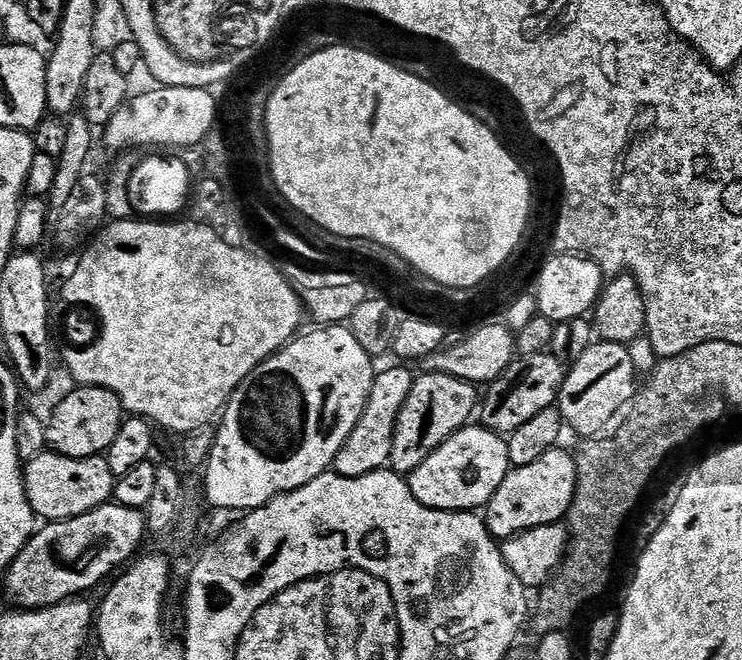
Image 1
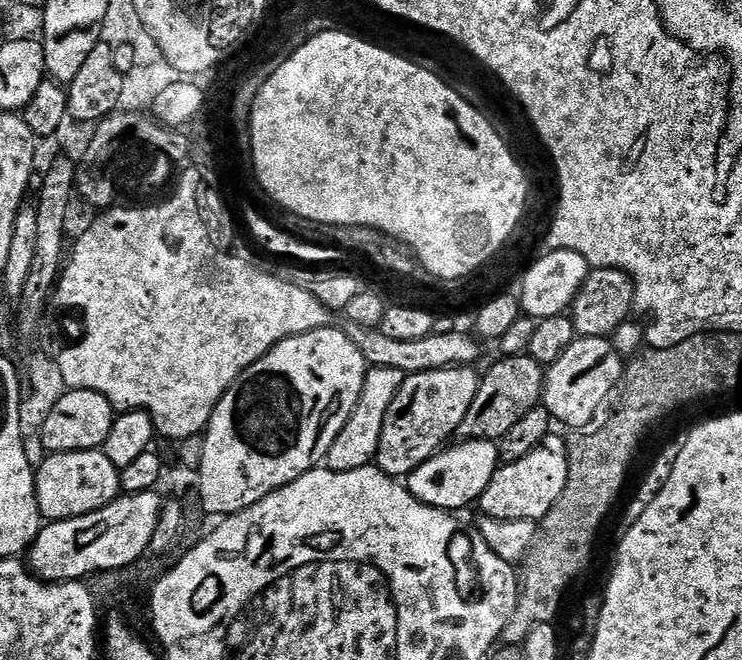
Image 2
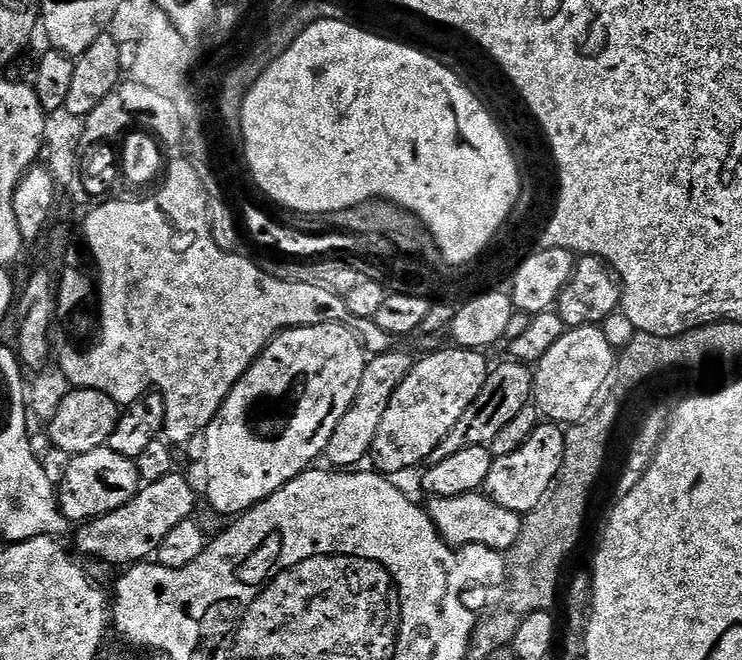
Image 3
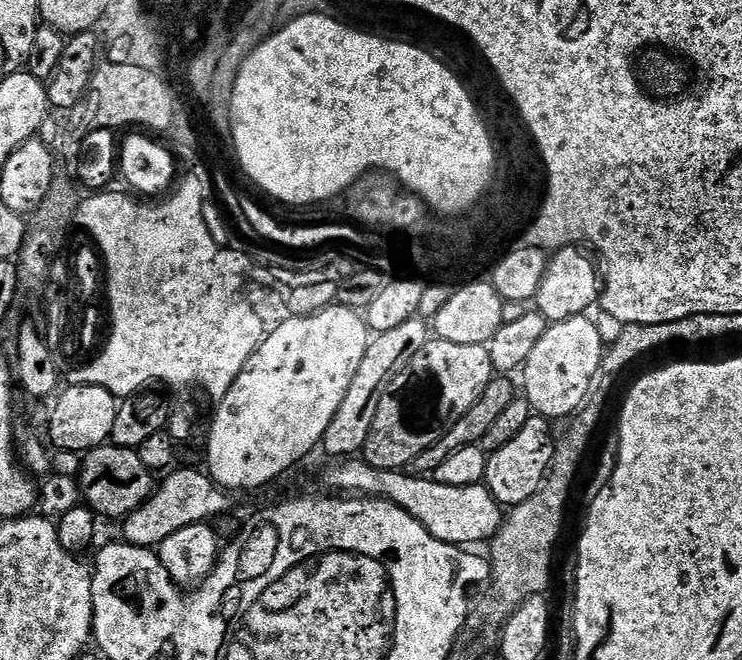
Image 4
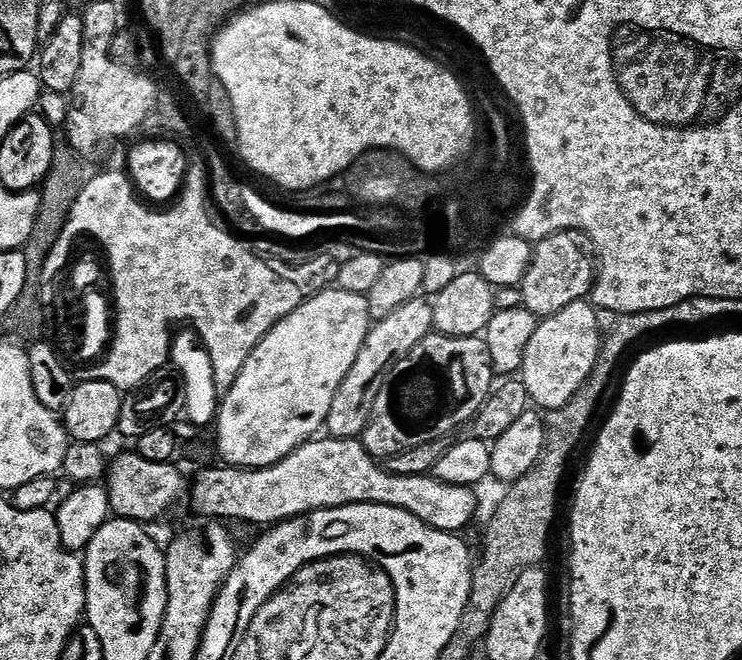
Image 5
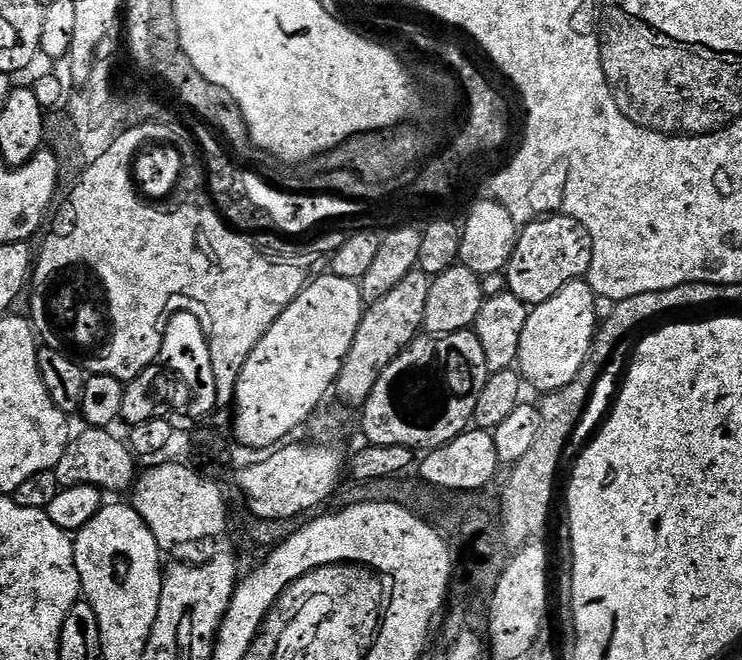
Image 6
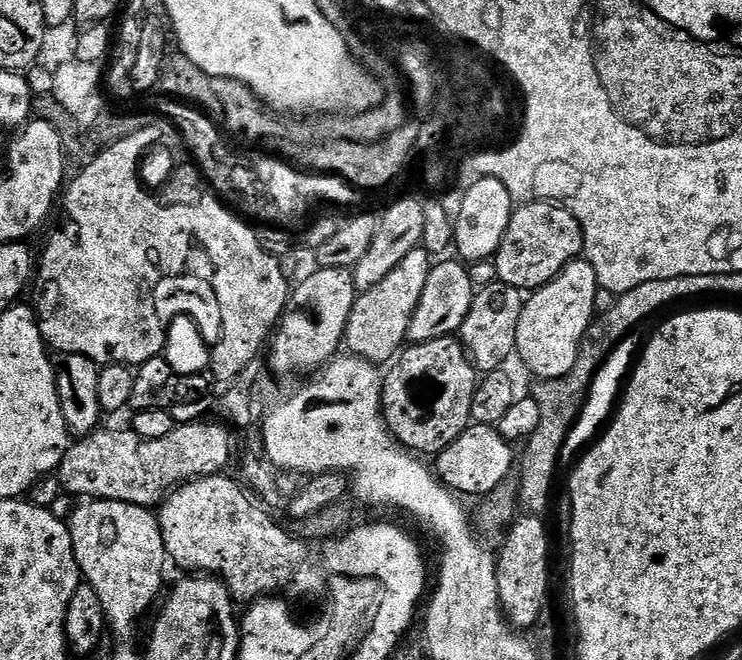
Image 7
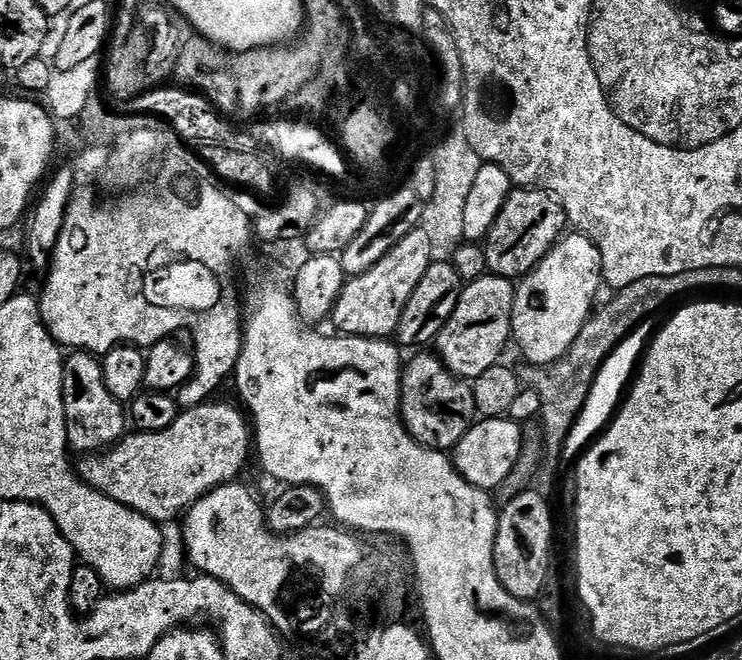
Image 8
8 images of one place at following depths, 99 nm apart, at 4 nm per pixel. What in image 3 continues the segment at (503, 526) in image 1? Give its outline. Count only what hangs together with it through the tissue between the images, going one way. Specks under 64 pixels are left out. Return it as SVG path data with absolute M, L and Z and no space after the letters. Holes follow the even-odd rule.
M542 422L530 434L530 438L514 454L497 456L490 466L490 474L486 478L483 491L498 506L506 506L506 510L514 510L521 514L533 512L552 491L560 467L564 461L565 429L555 422Z

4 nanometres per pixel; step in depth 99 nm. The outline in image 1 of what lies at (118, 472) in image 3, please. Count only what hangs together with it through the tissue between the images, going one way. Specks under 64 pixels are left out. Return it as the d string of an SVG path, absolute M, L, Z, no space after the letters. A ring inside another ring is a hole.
M51 450L38 453L22 468L24 489L32 511L44 522L78 518L109 503L116 491L117 476L112 473L103 455L70 458Z

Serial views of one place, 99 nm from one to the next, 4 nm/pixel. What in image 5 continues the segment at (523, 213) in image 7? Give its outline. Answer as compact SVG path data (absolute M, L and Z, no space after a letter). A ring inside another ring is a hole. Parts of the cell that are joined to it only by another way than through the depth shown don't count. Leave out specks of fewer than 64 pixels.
M559 232L535 241L532 261L518 286L522 292L523 308L537 318L553 316L574 302L585 299L596 283L597 265L594 252L579 232Z

